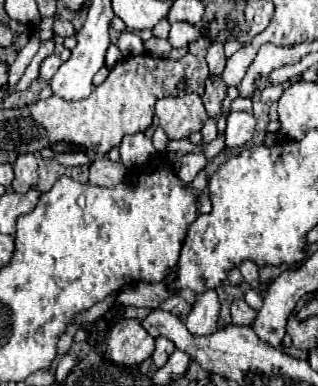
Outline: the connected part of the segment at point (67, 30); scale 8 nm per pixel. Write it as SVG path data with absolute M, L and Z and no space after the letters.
M54 16L52 20L54 20L54 34L56 34L56 36L68 38L68 36L74 36L74 34L76 34L74 26L72 26L68 20L62 20L62 18L58 18L58 16Z

